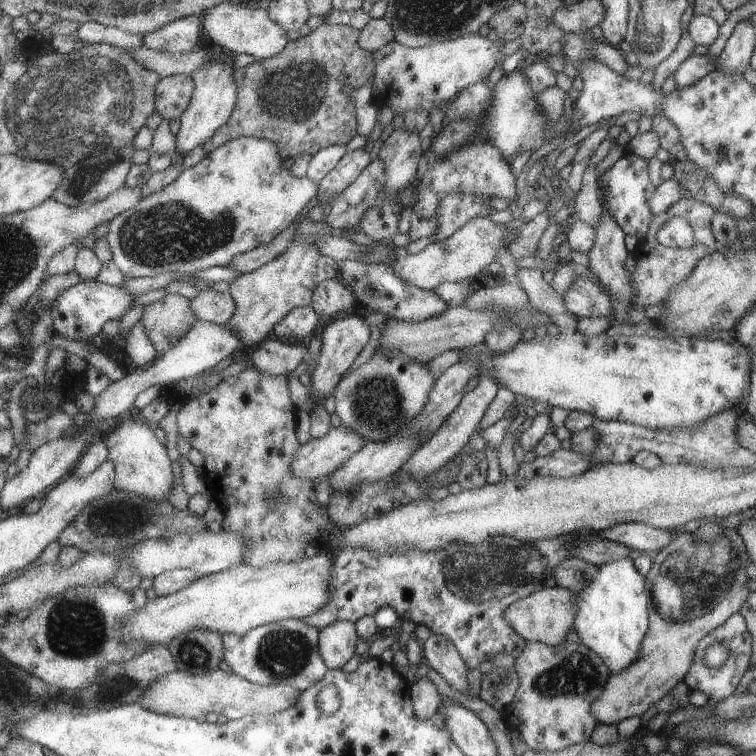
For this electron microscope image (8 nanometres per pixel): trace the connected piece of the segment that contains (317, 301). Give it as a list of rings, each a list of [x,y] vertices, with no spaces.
[[[336,279],[324,280],[313,290],[309,306],[323,318],[337,318],[349,312],[357,300],[352,289]]]

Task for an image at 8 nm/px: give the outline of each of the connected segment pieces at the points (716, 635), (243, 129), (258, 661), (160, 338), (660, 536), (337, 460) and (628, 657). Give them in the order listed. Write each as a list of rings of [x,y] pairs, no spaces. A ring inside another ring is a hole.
[[[739,612],[734,613],[725,623],[720,624],[713,632],[705,635],[700,640],[699,645],[695,648],[695,657],[693,657],[692,666],[688,668],[687,674],[681,680],[681,685],[690,691],[701,691],[713,701],[723,700],[735,692],[735,686],[741,680],[743,672],[749,669],[751,656],[752,637],[748,632],[744,617]],[[714,642],[725,643],[729,646],[729,654],[725,657],[723,664],[717,668],[705,666],[702,659],[703,651]]]
[[[323,22],[309,34],[289,41],[279,54],[266,59],[255,59],[255,62],[244,67],[233,68],[236,104],[232,114],[201,146],[193,147],[193,152],[184,154],[183,166],[187,168],[193,162],[199,162],[205,153],[240,135],[273,141],[280,146],[281,156],[285,158],[295,158],[302,152],[312,155],[325,147],[347,144],[357,134],[356,112],[349,92],[369,81],[376,66],[373,52],[363,50],[357,44],[359,33],[350,25],[328,25]]]
[[[303,619],[273,621],[256,626],[251,631],[245,632],[244,635],[223,633],[221,638],[222,660],[225,660],[226,664],[229,665],[230,672],[259,686],[287,686],[297,689],[300,693],[323,678],[329,669],[319,653],[319,630],[308,625]]]
[[[165,293],[157,302],[144,306],[140,321],[158,356],[180,341],[196,318],[189,299]]]
[[[619,523],[598,530],[595,534],[608,541],[618,542],[638,551],[663,548],[680,529],[658,529],[641,523]]]
[[[331,427],[325,436],[308,439],[297,450],[293,463],[290,465],[292,475],[299,477],[301,480],[313,480],[317,476],[327,477],[333,471],[341,467],[345,462],[352,458],[366,442],[361,435],[353,432],[353,429],[345,427]]]
[[[631,558],[617,559],[598,567],[596,578],[576,596],[578,611],[573,628],[581,642],[601,657],[609,674],[617,675],[637,658],[648,630],[647,590],[649,583],[633,568]]]

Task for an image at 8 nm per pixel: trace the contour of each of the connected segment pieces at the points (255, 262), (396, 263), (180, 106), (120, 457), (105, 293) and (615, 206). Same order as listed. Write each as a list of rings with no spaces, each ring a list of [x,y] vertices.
[[[289,225],[269,243],[260,244],[251,251],[235,255],[225,266],[240,273],[251,272],[281,254],[290,245],[294,234],[294,226]]]
[[[489,217],[469,219],[463,227],[453,232],[447,239],[433,241],[415,255],[401,253],[393,262],[393,272],[414,284],[417,288],[432,290],[444,282],[475,281],[486,266],[495,260],[495,250],[505,248],[505,237],[509,231],[501,224],[495,223]]]
[[[171,75],[156,84],[156,109],[168,121],[178,118],[192,98],[194,84],[189,75]]]
[[[127,414],[120,418],[118,425],[115,425],[100,439],[103,440],[107,449],[106,458],[114,466],[113,485],[115,489],[134,492],[150,499],[166,498],[173,478],[170,460],[166,447],[157,441],[151,427],[135,419],[131,414]]]
[[[81,281],[79,284],[64,290],[52,304],[52,316],[55,331],[65,339],[87,342],[94,345],[98,340],[101,327],[107,320],[119,320],[133,302],[131,293],[119,286],[110,286],[95,281]]]
[[[625,151],[620,157],[616,158],[613,164],[609,165],[609,169],[602,173],[597,182],[598,189],[599,185],[603,188],[603,190],[600,190],[600,204],[604,205],[604,210],[613,215],[614,220],[620,225],[621,230],[626,235],[636,236],[642,242],[645,232],[647,232],[647,224],[652,216],[650,213],[649,196],[652,196],[654,192],[653,184],[649,182],[649,176],[647,176],[647,162],[645,162],[645,158],[637,156],[631,151]]]

